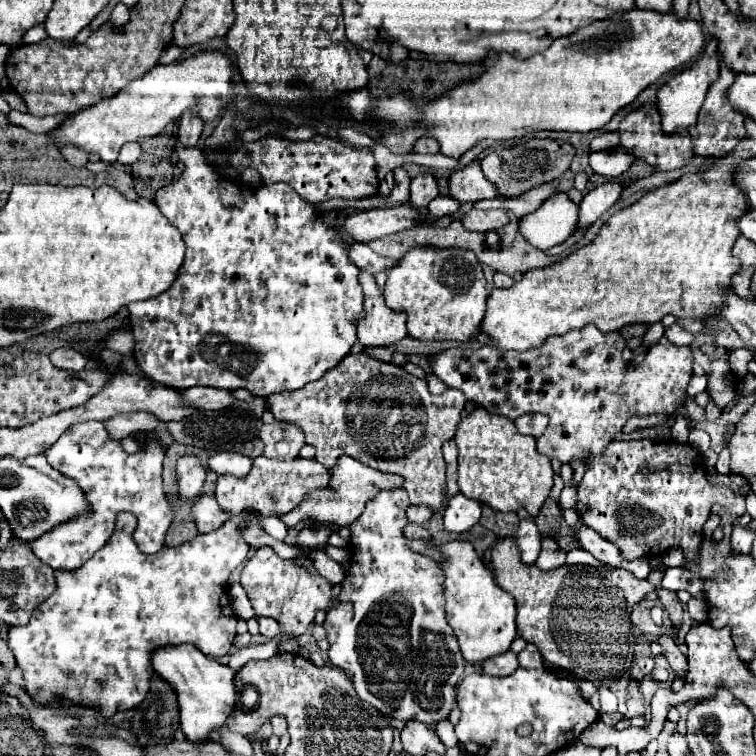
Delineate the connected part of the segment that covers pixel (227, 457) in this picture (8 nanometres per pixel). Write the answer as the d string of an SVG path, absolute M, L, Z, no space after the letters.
M233 451L215 453L207 461L207 469L211 469L217 475L229 473L235 477L245 477L251 467L253 467L253 461L249 457L245 457L241 453L233 453Z

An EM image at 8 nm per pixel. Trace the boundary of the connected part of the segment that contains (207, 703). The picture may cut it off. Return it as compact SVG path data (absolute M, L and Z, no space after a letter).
M177 645L177 647L161 647L153 653L153 669L155 673L167 681L177 693L181 729L193 743L209 741L209 733L223 727L231 711L237 703L235 689L235 671L227 665L217 663L215 659L205 657L193 645Z

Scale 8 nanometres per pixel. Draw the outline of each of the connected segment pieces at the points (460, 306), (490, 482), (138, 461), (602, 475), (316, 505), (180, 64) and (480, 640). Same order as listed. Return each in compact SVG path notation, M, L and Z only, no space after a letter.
M411 249L399 263L387 273L385 283L385 303L393 311L407 313L407 333L419 341L459 341L469 343L481 333L481 323L487 309L489 291L485 289L483 269L475 257L475 253L467 249Z
M483 407L471 411L457 425L455 443L459 449L459 489L463 495L489 505L493 511L527 509L537 517L553 487L553 469L545 455L535 447L535 437L521 435L515 423Z
M89 421L69 427L45 453L45 457L49 459L49 465L53 465L53 469L77 481L79 489L85 493L91 505L91 511L87 515L75 517L65 525L57 525L57 529L43 533L41 537L37 537L37 541L29 543L37 559L47 563L55 571L79 569L89 557L93 557L95 551L99 551L109 541L119 511L137 515L139 525L135 539L143 553L153 555L163 547L167 529L165 525L161 525L161 503L157 499L157 491L153 489L153 481L161 479L165 447L161 447L157 439L149 439L147 447L139 449L135 455L127 455L121 447L121 441L109 439L101 421Z
M611 441L601 457L587 457L585 465L587 469L577 485L577 513L587 527L597 531L607 541L613 541L627 561L663 555L671 547L683 549L685 569L689 561L697 561L703 541L703 525L711 515L713 503L723 501L723 491L707 481L701 451L679 441Z
M341 455L337 465L333 469L329 469L329 489L319 489L313 493L305 495L305 501L301 501L301 505L297 505L297 509L279 515L279 519L287 525L287 527L295 527L301 521L319 521L319 523L331 523L337 527L345 527L351 525L359 515L361 509L365 509L365 503L369 501L369 497L375 497L381 489L397 489L403 485L403 479L397 475L389 475L389 473L379 473L367 465L361 465L357 459L349 457L349 455Z
M215 51L201 53L191 59L183 59L171 65L155 65L145 77L129 81L129 85L111 99L103 99L97 105L73 113L65 119L65 125L47 133L53 141L73 143L83 151L99 153L103 163L115 163L121 147L129 141L147 141L159 135L169 123L175 123L183 111L195 109L203 121L213 121L221 109L231 101L233 91L233 65Z
M467 541L439 543L439 549L445 555L441 569L445 573L447 621L455 631L463 659L471 665L481 665L489 657L509 651L517 635L515 599L495 583L493 573L483 565L471 543Z

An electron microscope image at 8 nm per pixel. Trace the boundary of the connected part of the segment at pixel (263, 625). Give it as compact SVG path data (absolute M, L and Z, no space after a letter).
M257 617L257 621L259 621L259 633L261 633L261 635L265 635L265 637L269 637L269 639L273 639L273 637L279 635L279 625L277 625L277 621L273 621L273 619L269 619L269 617Z

